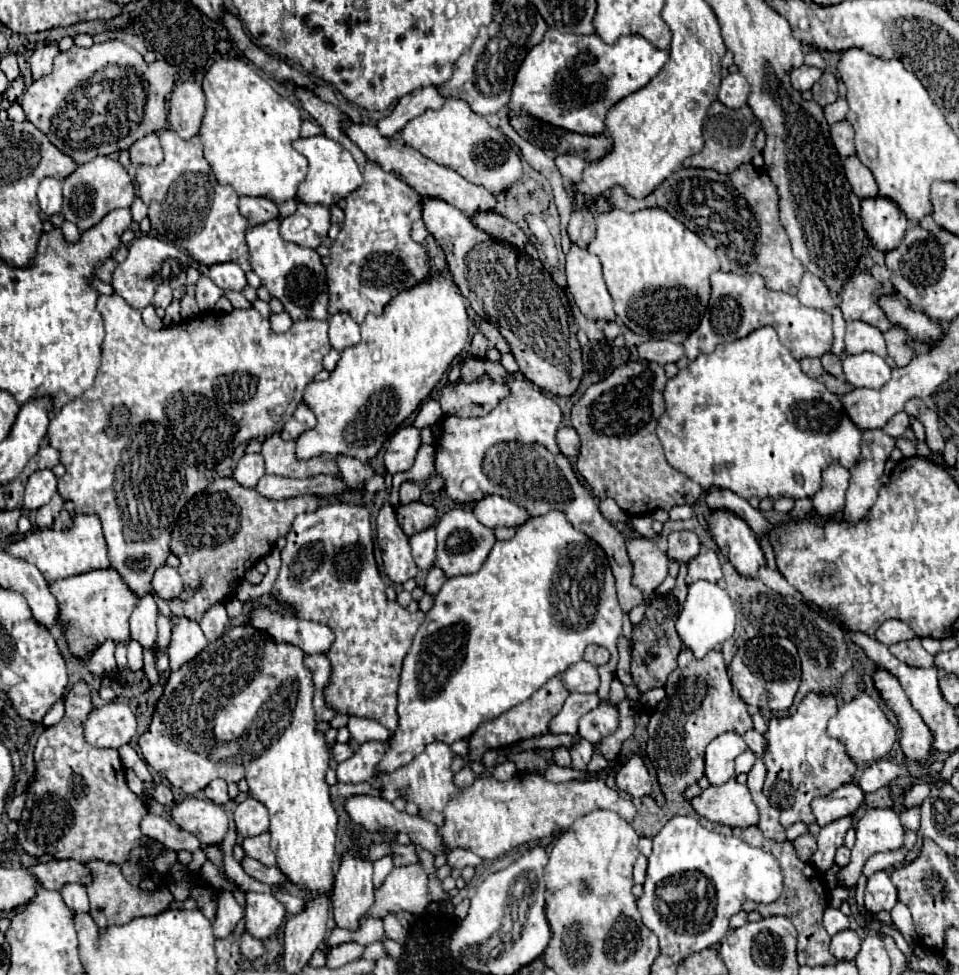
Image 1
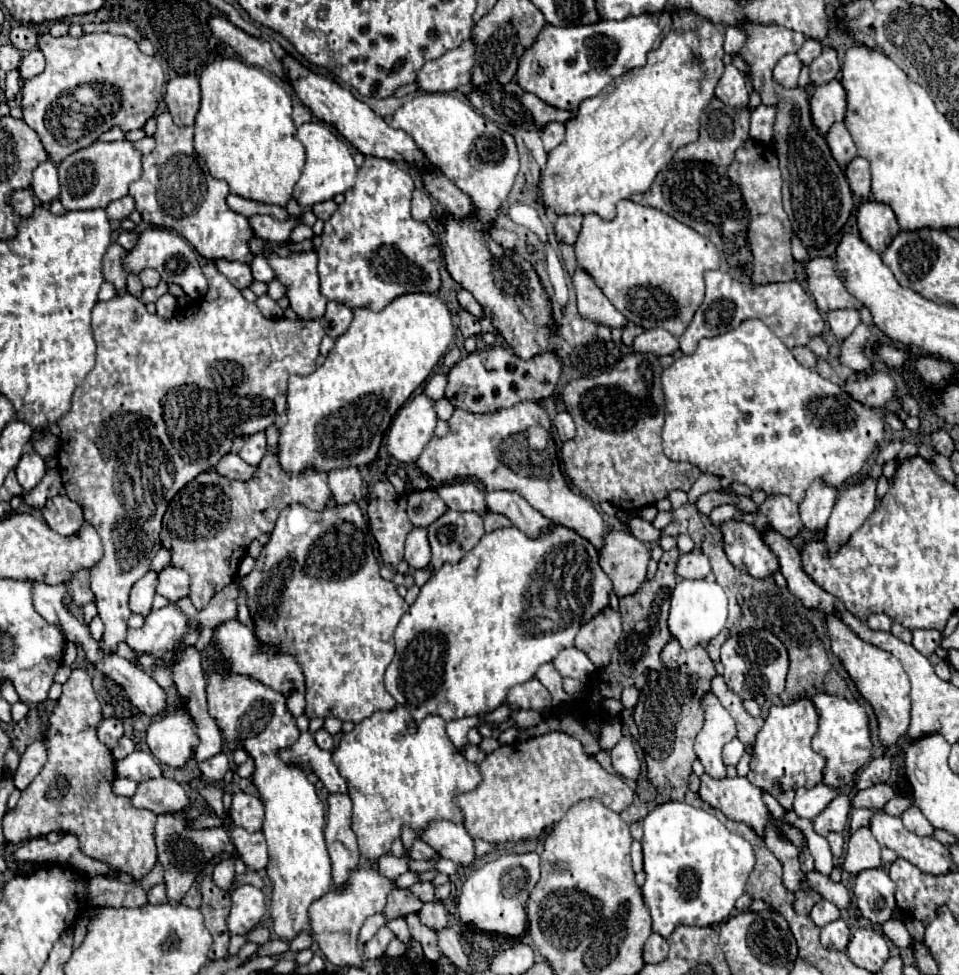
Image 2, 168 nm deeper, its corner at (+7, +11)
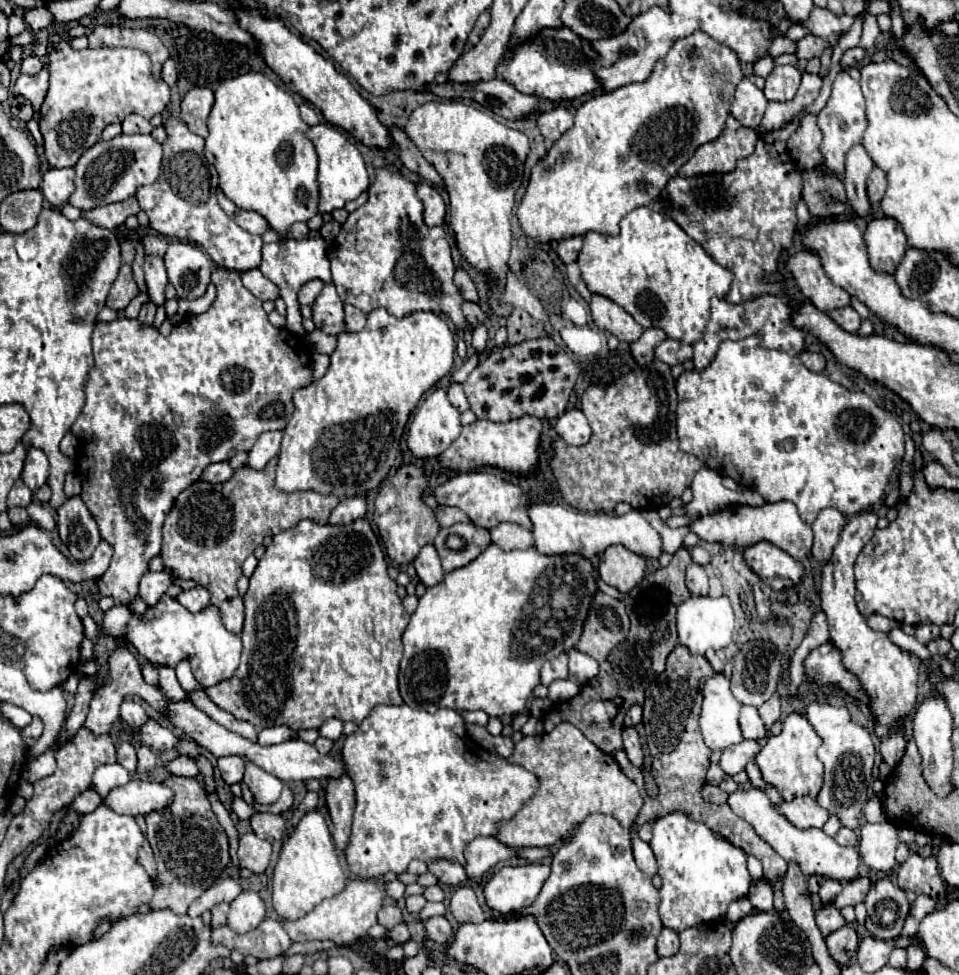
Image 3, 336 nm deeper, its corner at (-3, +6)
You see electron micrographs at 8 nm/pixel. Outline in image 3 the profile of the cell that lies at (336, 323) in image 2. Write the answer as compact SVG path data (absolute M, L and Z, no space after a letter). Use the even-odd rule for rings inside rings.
M344 304L344 322L346 322L346 332L360 332L366 324L366 314L350 304Z

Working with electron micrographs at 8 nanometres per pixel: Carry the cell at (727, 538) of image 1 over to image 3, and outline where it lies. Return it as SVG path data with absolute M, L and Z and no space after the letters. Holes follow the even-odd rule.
M756 542L744 550L746 564L772 590L790 590L802 578L802 564L770 542Z

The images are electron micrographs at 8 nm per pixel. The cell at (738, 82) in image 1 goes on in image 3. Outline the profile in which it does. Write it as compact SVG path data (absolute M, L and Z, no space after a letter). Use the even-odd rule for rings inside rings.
M742 78L742 82L736 86L736 94L734 94L734 102L732 102L732 116L748 128L756 128L764 116L766 110L766 96L760 88L756 88L756 84L750 78Z

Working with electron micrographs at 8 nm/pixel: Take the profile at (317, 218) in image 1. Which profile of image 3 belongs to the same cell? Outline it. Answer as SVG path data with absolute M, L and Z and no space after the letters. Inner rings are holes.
M240 210L240 214L236 214L234 220L236 220L236 224L240 224L240 226L242 226L246 232L250 232L250 234L258 234L258 236L262 236L264 232L270 230L270 224L268 224L266 218L260 216L258 212Z

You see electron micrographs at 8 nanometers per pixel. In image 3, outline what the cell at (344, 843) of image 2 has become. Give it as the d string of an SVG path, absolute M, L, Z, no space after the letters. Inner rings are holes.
M348 774L338 780L328 780L326 786L326 804L334 824L334 844L340 854L346 852L350 842L350 828L352 828L352 814L354 814L354 786Z

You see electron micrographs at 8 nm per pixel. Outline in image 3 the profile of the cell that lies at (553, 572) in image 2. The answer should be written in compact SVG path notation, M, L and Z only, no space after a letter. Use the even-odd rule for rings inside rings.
M490 544L476 560L472 560L470 564L452 570L444 576L444 580L432 588L426 590L426 594L420 598L420 604L416 608L416 612L410 618L410 624L406 626L404 634L402 634L402 644L404 644L404 658L400 664L400 676L398 676L398 684L400 684L400 696L404 700L404 704L408 704L410 708L420 708L426 710L430 714L434 714L438 708L452 708L456 712L464 712L464 710L484 710L488 716L512 716L518 714L520 710L524 710L534 686L540 684L540 668L544 666L544 662L576 648L580 636L582 636L582 628L584 622L588 618L592 600L598 592L598 572L592 560L580 556L580 554L564 554L564 556L546 556L540 554L534 546L528 548L526 552L504 552L500 550L496 544Z

